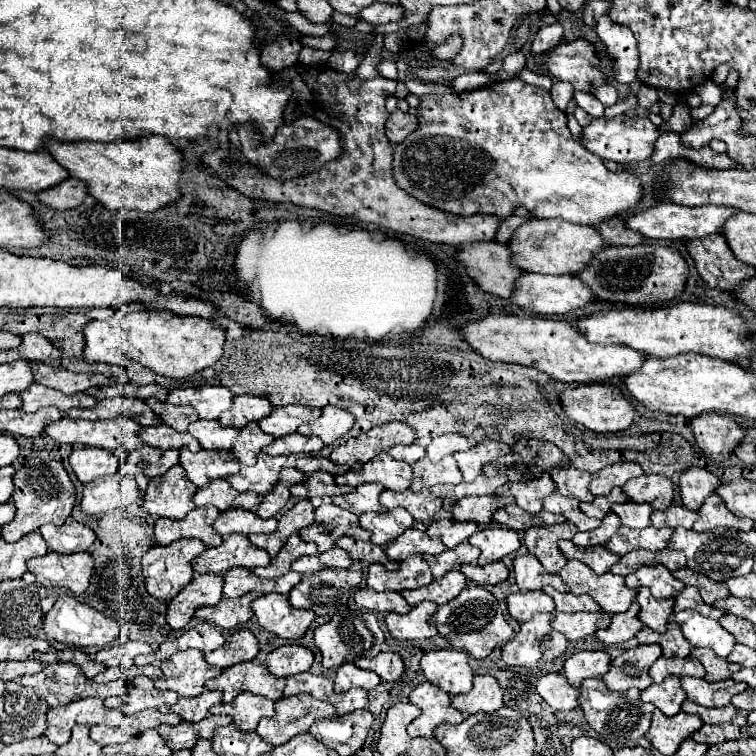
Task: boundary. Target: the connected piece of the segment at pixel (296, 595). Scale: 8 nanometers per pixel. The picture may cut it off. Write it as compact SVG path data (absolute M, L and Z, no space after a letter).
M322 569L304 575L302 581L290 591L292 607L310 609L316 615L334 615L348 603L350 591L362 581L360 569Z

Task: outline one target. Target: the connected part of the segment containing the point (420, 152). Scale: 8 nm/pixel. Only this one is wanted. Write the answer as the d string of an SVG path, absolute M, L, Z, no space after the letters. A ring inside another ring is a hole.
M510 79L470 93L422 95L416 115L416 131L394 147L392 175L400 189L434 209L460 217L488 213L506 219L522 205L538 219L560 217L570 223L596 227L600 221L638 205L642 197L640 181L632 173L608 171L600 157L572 137L566 113L554 105L550 91L542 87Z

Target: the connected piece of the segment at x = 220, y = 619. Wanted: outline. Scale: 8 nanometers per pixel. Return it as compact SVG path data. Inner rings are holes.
M258 591L246 593L246 595L236 597L236 599L226 599L224 597L220 603L216 603L212 607L200 607L200 609L196 609L196 619L206 621L206 623L210 623L214 627L230 631L236 625L246 623L252 617L250 603L254 599L258 599L258 597L260 597Z

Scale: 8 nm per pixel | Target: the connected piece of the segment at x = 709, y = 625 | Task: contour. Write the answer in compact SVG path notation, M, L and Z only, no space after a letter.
M678 611L674 621L694 647L710 647L718 657L728 657L736 645L734 637L716 619L708 619L698 611Z

